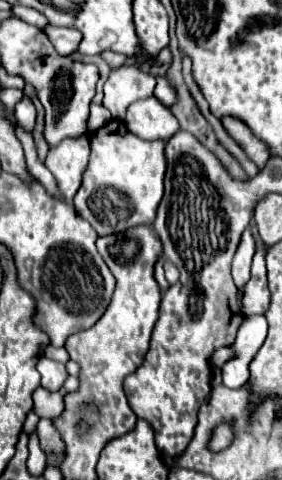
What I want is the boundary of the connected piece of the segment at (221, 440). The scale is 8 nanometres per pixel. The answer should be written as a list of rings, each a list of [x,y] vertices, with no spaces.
[[[227,424],[215,428],[215,434],[211,438],[211,450],[223,450],[225,446],[231,444],[231,438],[233,438],[233,432]]]

